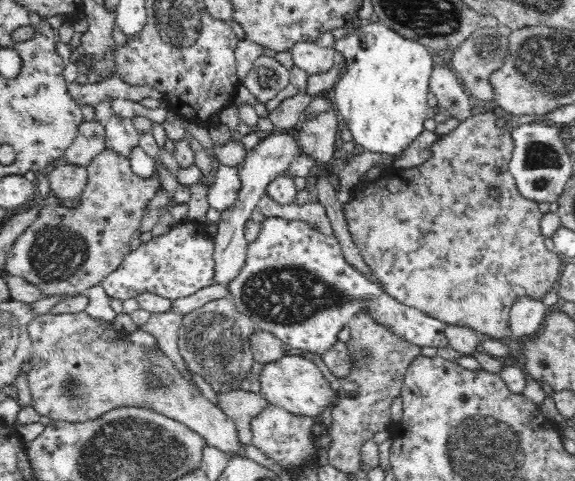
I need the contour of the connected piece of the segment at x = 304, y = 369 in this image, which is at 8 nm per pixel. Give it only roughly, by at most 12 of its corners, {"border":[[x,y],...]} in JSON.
{"border":[[306,356],[264,366],[268,402],[326,427],[338,392]]}

